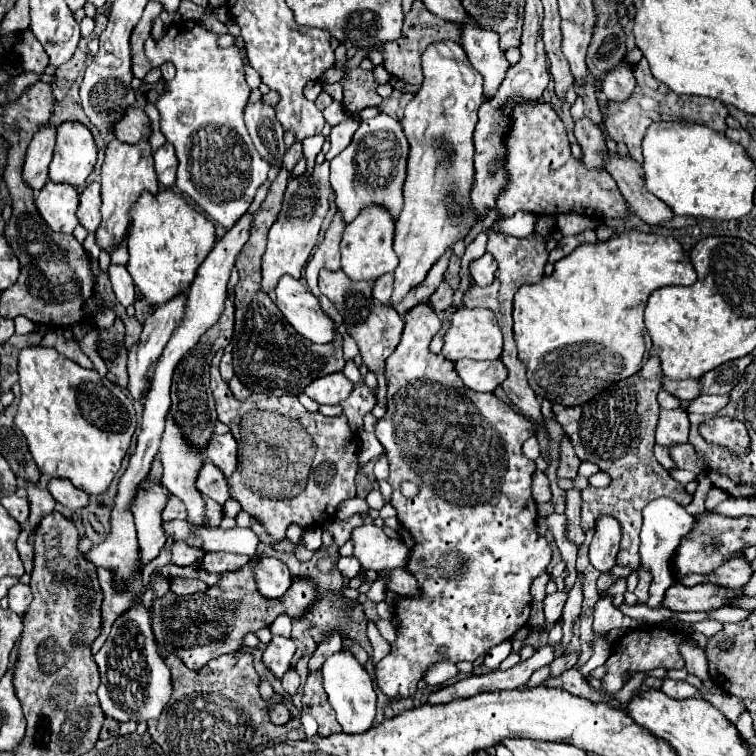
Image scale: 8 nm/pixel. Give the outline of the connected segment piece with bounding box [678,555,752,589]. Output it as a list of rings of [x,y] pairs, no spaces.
[[[742,555],[742,557],[734,557],[726,561],[714,573],[708,573],[708,575],[688,573],[686,577],[678,577],[678,583],[688,585],[688,587],[694,587],[698,583],[716,583],[716,585],[730,585],[730,587],[740,589],[750,581],[750,577],[752,577],[752,569]]]

